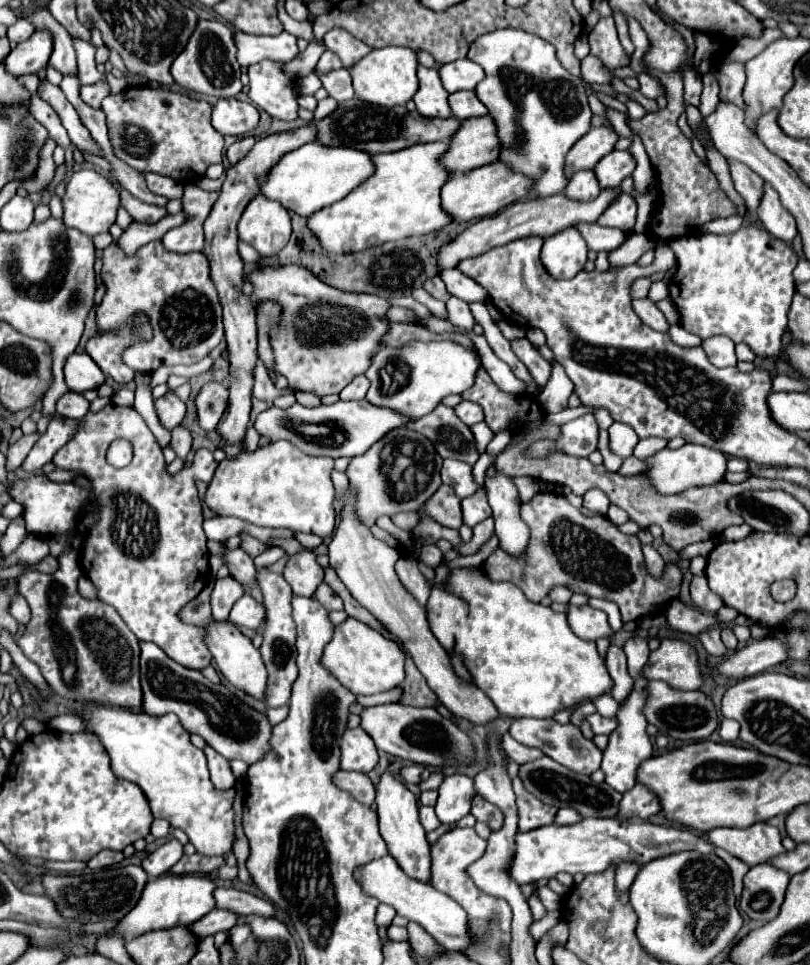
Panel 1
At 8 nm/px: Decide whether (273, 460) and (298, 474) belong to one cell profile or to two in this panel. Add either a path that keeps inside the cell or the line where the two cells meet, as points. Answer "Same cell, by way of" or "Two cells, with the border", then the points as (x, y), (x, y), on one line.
Same cell, by way of (279, 453)

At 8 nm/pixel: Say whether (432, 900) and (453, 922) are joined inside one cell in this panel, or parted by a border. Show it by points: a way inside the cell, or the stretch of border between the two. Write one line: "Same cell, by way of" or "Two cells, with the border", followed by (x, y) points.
Same cell, by way of (441, 911)

